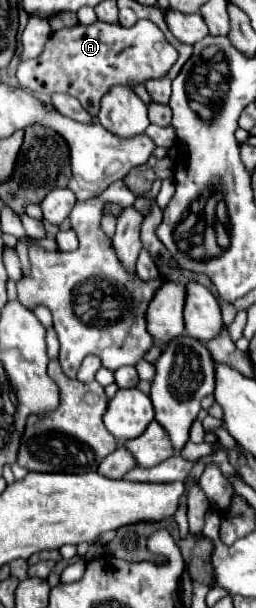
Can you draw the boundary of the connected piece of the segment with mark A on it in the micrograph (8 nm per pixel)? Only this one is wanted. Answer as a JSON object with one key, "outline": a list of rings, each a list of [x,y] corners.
{"outline":[[[141,19],[133,27],[97,21],[87,27],[75,25],[53,33],[39,57],[19,65],[17,79],[23,89],[33,93],[51,95],[55,91],[63,91],[75,95],[83,109],[91,117],[97,117],[101,97],[109,93],[113,85],[127,85],[131,89],[135,85],[145,85],[151,79],[167,75],[175,65],[175,59],[175,47],[171,47],[163,31],[149,19]]]}

